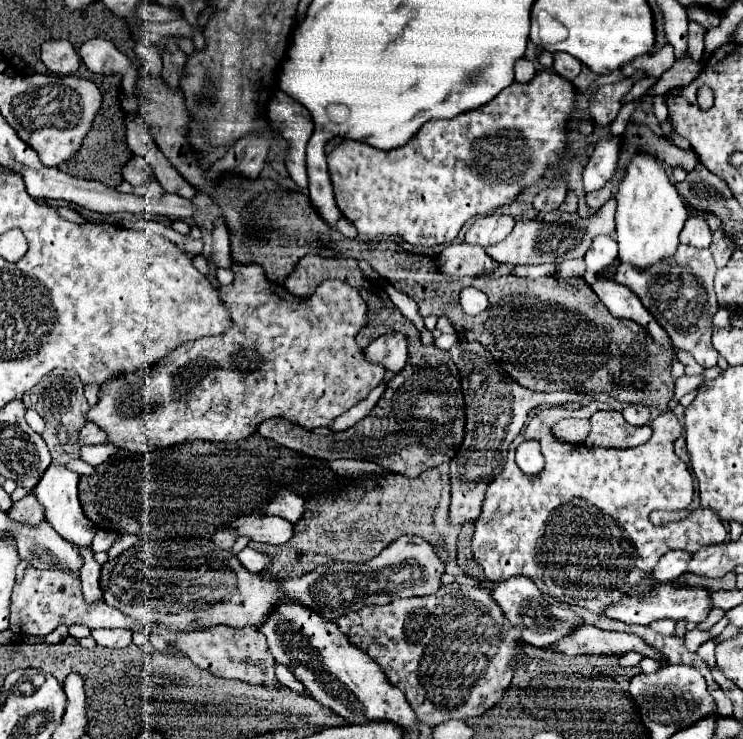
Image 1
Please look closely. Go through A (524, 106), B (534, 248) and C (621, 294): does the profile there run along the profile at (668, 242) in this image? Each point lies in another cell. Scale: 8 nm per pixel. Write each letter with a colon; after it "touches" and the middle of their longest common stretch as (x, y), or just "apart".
A: apart
B: touches (614, 216)
C: apart

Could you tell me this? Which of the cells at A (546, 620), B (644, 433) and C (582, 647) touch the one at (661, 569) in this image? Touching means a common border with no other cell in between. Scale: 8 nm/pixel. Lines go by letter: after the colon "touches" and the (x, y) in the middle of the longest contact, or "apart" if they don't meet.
A: apart
B: apart
C: apart

